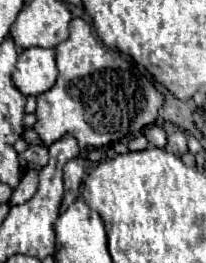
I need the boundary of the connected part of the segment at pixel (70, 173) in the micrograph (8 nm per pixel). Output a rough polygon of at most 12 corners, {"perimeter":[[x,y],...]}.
{"perimeter":[[73,158],[63,168],[65,198],[61,210],[79,196],[85,176],[83,158]]}

